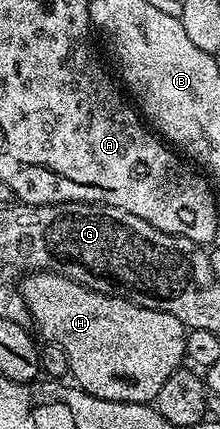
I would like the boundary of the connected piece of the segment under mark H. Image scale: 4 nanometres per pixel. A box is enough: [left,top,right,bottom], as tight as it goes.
[21,270,189,405]

